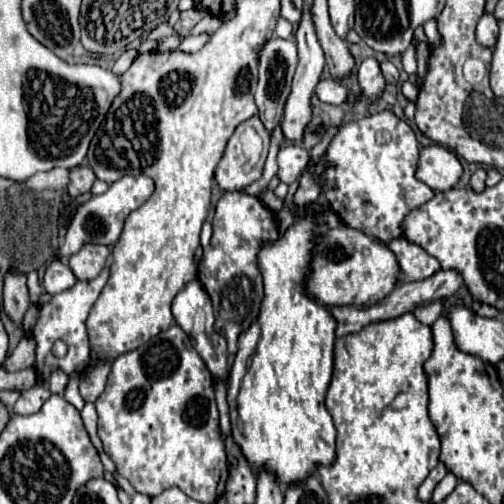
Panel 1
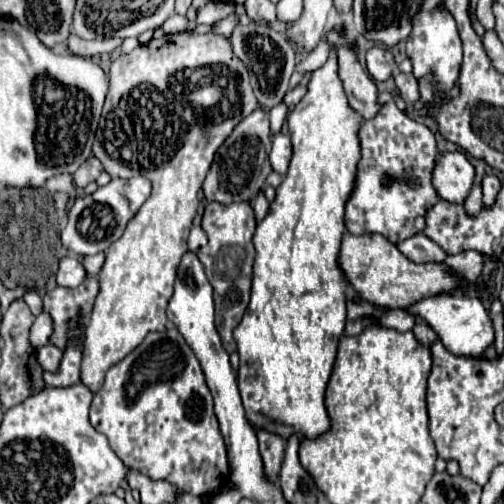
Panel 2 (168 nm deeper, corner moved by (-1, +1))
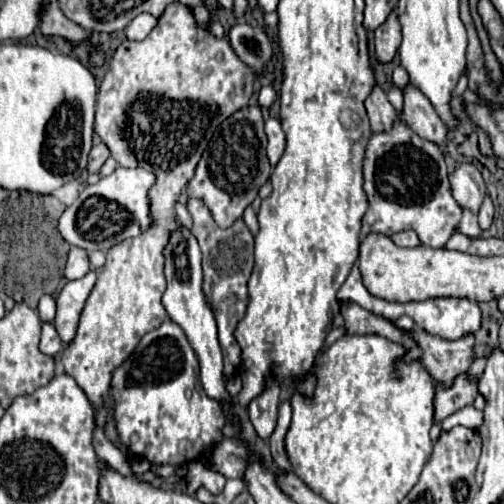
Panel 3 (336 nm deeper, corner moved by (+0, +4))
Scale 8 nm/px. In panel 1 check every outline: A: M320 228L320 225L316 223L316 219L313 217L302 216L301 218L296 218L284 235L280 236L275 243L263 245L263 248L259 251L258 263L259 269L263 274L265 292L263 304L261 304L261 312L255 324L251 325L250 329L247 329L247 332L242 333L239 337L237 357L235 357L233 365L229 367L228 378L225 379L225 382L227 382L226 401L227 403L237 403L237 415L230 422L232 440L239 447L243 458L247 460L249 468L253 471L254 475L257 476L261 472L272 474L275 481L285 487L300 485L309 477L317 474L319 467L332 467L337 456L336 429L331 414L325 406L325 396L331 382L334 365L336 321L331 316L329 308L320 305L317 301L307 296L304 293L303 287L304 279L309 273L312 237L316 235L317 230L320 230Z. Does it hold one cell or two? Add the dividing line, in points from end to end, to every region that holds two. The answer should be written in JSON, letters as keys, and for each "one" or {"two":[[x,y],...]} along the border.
{"A":"one"}

